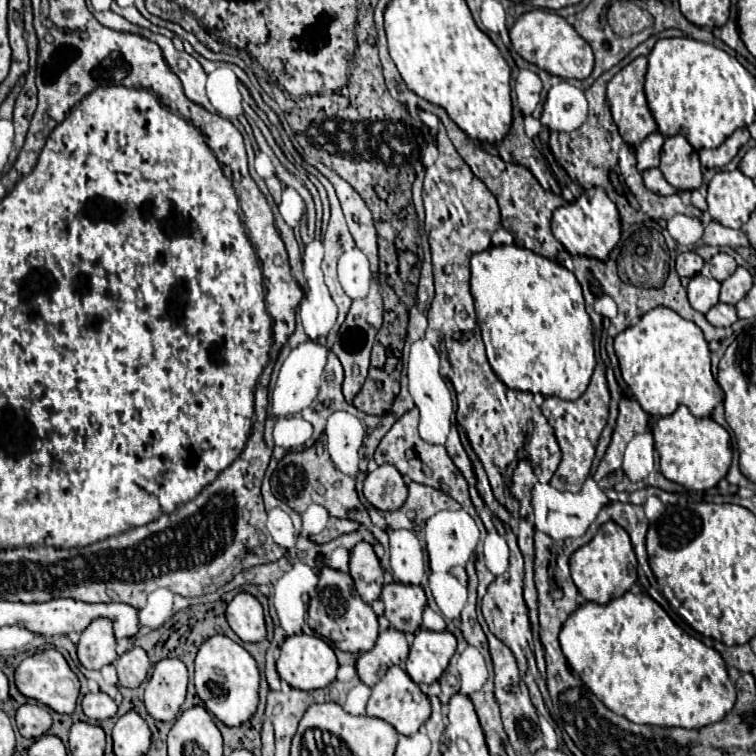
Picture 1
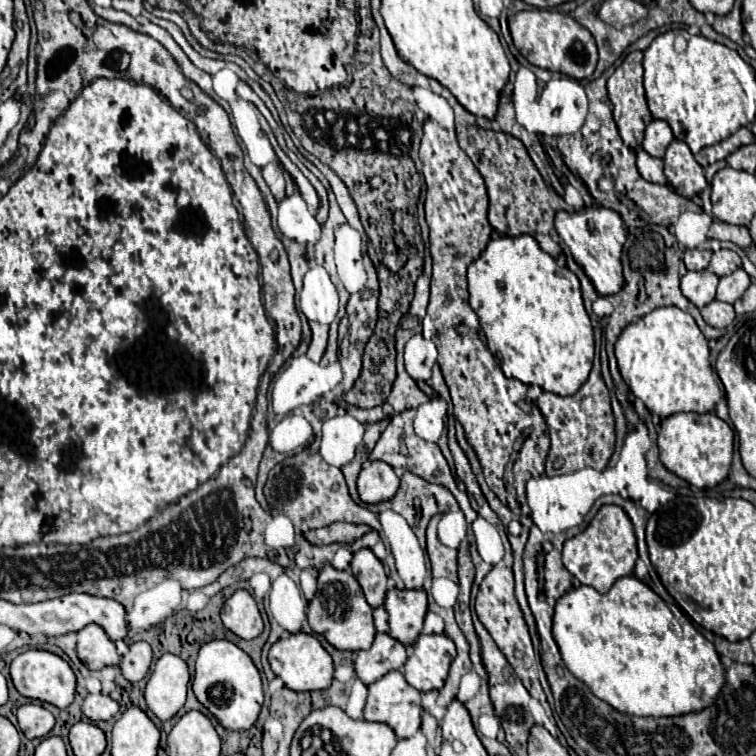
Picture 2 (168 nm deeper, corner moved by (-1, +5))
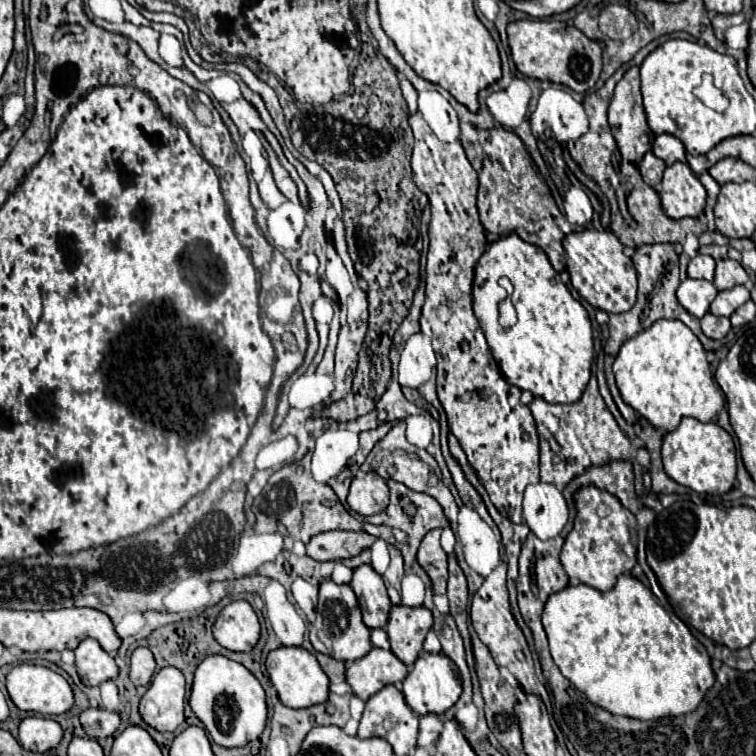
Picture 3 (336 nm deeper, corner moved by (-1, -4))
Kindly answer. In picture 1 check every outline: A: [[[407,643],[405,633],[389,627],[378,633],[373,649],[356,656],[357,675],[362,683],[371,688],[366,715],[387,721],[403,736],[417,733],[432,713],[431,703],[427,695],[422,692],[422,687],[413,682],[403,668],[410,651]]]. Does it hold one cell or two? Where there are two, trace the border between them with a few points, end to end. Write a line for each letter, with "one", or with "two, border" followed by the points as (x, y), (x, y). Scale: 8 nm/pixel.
A: two, border (402, 666), (393, 665), (372, 688)

